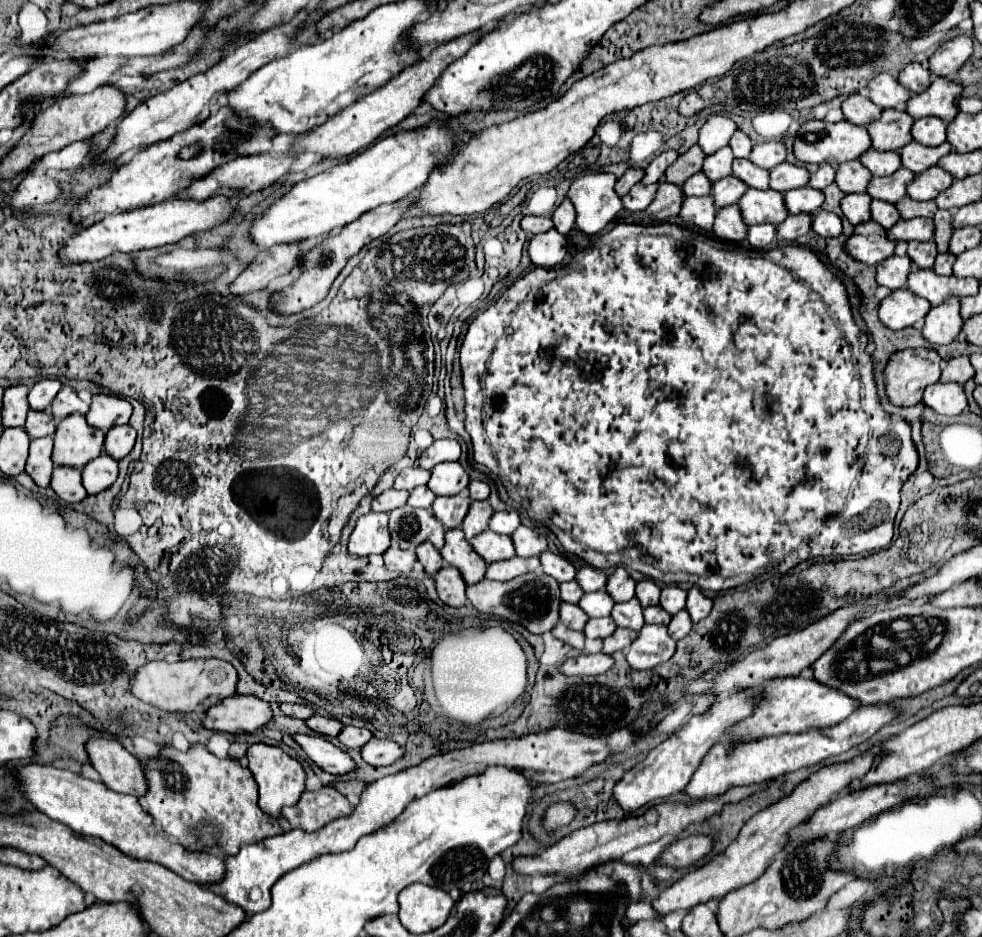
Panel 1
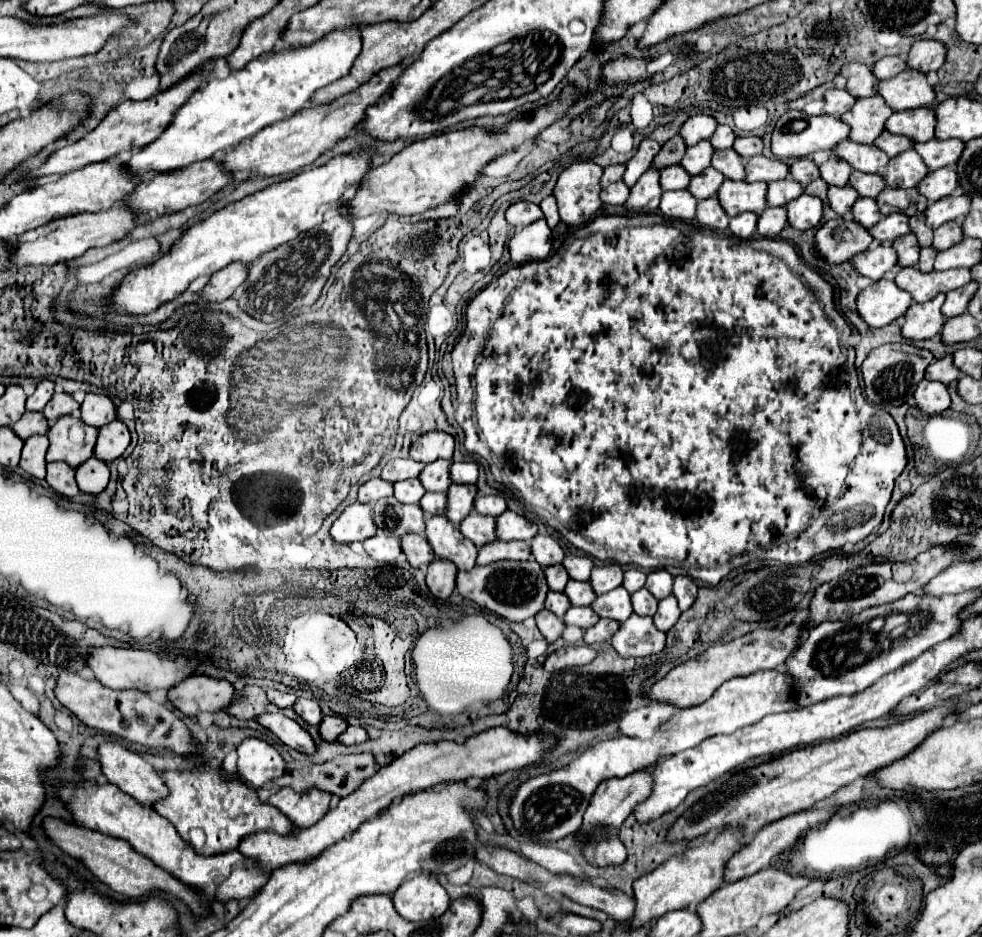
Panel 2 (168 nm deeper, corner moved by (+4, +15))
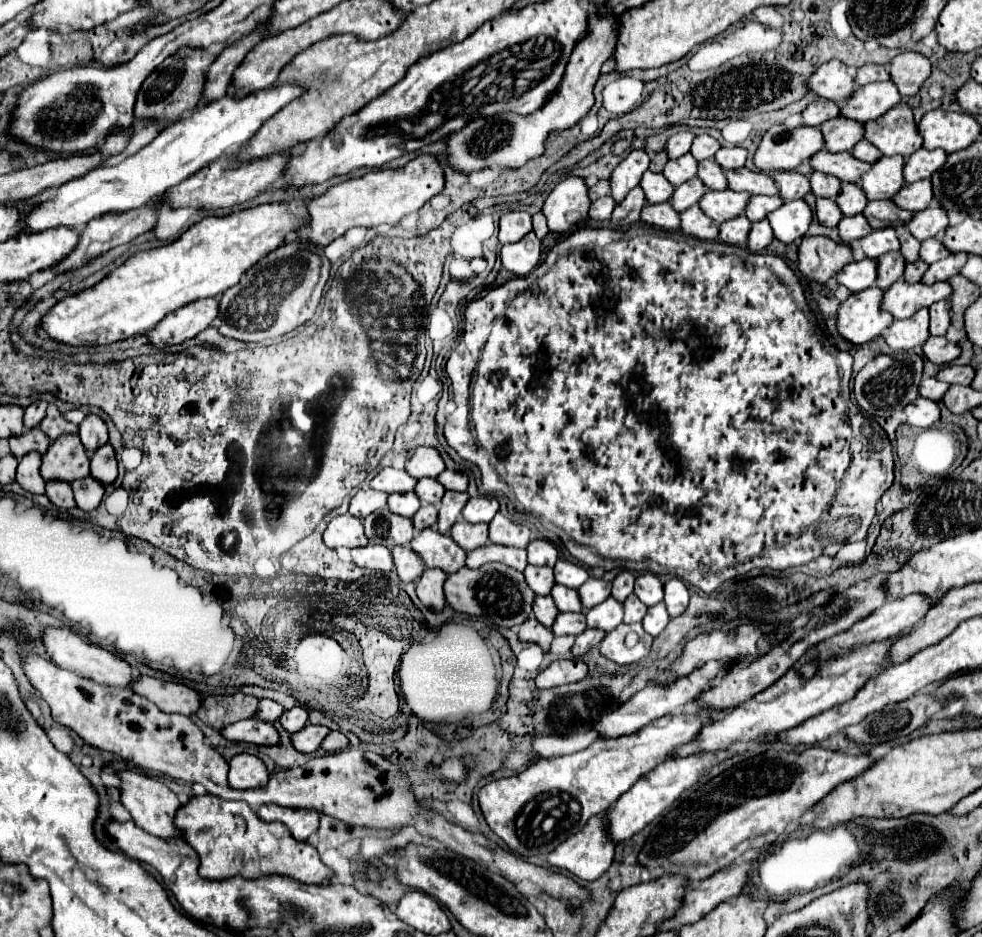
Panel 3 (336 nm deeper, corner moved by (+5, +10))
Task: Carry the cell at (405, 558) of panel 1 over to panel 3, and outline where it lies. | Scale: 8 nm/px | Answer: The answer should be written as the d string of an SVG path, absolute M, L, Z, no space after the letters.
M365 545L361 549L353 549L353 563L357 567L365 567L365 569L373 569L373 571L391 571L393 569L393 561L391 561L391 551L387 547L381 545Z

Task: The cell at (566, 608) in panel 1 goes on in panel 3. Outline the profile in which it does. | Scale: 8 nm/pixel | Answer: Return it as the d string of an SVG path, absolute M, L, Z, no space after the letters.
M547 595L547 597L535 597L535 601L533 601L533 615L535 615L535 619L537 619L541 625L551 627L557 613L559 613L559 611L555 609L555 603L551 601L549 595Z

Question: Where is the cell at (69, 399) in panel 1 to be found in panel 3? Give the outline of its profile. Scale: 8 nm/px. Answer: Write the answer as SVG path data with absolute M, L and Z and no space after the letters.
M45 417L39 427L41 427L41 431L43 431L51 441L55 441L55 439L59 439L59 437L63 437L63 435L75 435L75 433L77 433L77 425L69 423L65 417L57 417L57 419Z

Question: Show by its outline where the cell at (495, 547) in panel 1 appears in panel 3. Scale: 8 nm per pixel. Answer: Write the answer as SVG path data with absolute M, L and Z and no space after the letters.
M457 521L451 527L451 539L463 549L463 551L473 551L477 547L483 547L489 537L487 537L487 523L467 523L467 521Z

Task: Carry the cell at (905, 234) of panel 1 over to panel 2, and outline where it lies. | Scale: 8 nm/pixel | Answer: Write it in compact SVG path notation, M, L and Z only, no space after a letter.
M896 212L896 214L890 214L890 216L882 216L880 222L870 228L870 234L876 240L880 240L880 242L892 242L898 236L904 236L904 234L910 232L908 220L910 218L904 216L902 212Z

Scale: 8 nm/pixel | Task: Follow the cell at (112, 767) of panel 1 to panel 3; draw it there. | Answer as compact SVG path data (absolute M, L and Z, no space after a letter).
M123 771L123 773L119 773L119 779L121 779L121 803L129 809L137 827L141 827L143 831L147 831L151 835L163 837L163 839L181 837L181 831L173 823L175 813L181 803L169 787L165 787L161 781L155 781L153 777L147 777L147 775L135 773L135 771Z

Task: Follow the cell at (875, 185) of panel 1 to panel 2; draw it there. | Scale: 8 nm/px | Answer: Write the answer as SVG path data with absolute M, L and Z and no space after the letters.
M858 170L850 174L850 184L858 190L860 196L868 196L868 198L876 198L886 188L886 182L880 174L864 174Z

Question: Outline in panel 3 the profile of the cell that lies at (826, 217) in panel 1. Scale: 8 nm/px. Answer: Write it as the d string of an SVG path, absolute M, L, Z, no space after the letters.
M803 199L787 201L779 209L767 215L769 225L773 229L773 237L783 243L793 243L805 237L811 225L811 217L813 217L811 209Z

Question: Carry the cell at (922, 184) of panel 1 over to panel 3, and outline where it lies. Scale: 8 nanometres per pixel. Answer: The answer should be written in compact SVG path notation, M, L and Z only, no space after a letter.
M879 157L867 173L861 175L859 187L869 201L891 199L903 187L903 157Z

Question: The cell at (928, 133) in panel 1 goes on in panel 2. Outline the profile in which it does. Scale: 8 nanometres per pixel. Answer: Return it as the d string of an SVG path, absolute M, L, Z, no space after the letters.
M912 108L904 112L894 112L886 122L886 130L908 136L914 142L932 140L934 128L936 128L936 114L932 108Z

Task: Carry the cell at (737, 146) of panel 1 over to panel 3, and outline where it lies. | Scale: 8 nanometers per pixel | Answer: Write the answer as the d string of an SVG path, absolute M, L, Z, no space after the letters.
M699 135L693 139L693 145L689 149L689 153L697 159L697 161L703 161L703 159L711 159L715 155L715 151L719 149L719 143L709 137L709 135Z

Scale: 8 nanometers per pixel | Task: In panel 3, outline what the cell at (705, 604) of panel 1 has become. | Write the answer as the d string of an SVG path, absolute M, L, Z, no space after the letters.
M669 579L663 583L663 589L665 589L665 599L663 603L667 605L667 613L669 617L677 617L681 615L687 605L689 605L689 591L685 587L685 583L681 579Z

